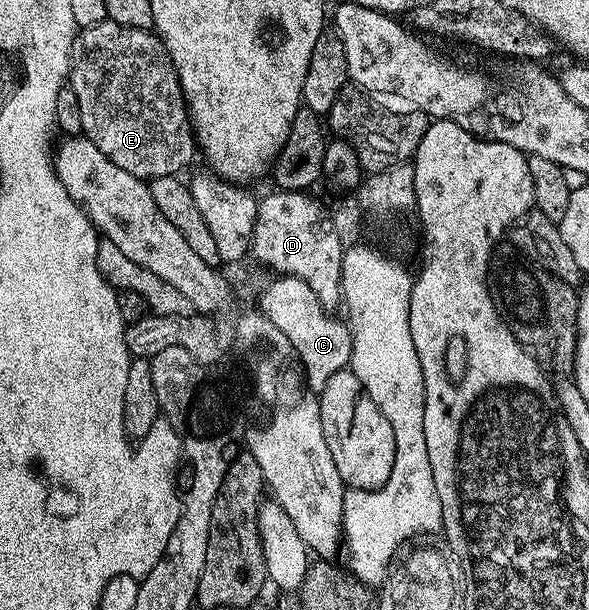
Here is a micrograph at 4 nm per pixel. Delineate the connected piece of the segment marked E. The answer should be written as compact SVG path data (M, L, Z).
M109 21L81 28L75 34L70 46L68 86L76 93L76 101L80 101L82 135L85 138L91 139L96 145L96 149L100 149L100 153L104 153L104 157L108 157L113 163L120 165L120 169L124 169L124 173L132 173L137 179L149 181L156 177L178 175L193 161L194 155L196 159L194 129L190 125L190 112L186 109L186 98L182 96L182 86L178 80L176 69L172 65L172 57L168 53L168 49L162 44L161 39L158 38L153 30L141 31L140 29L132 29L131 27L125 27L119 23L111 23Z

